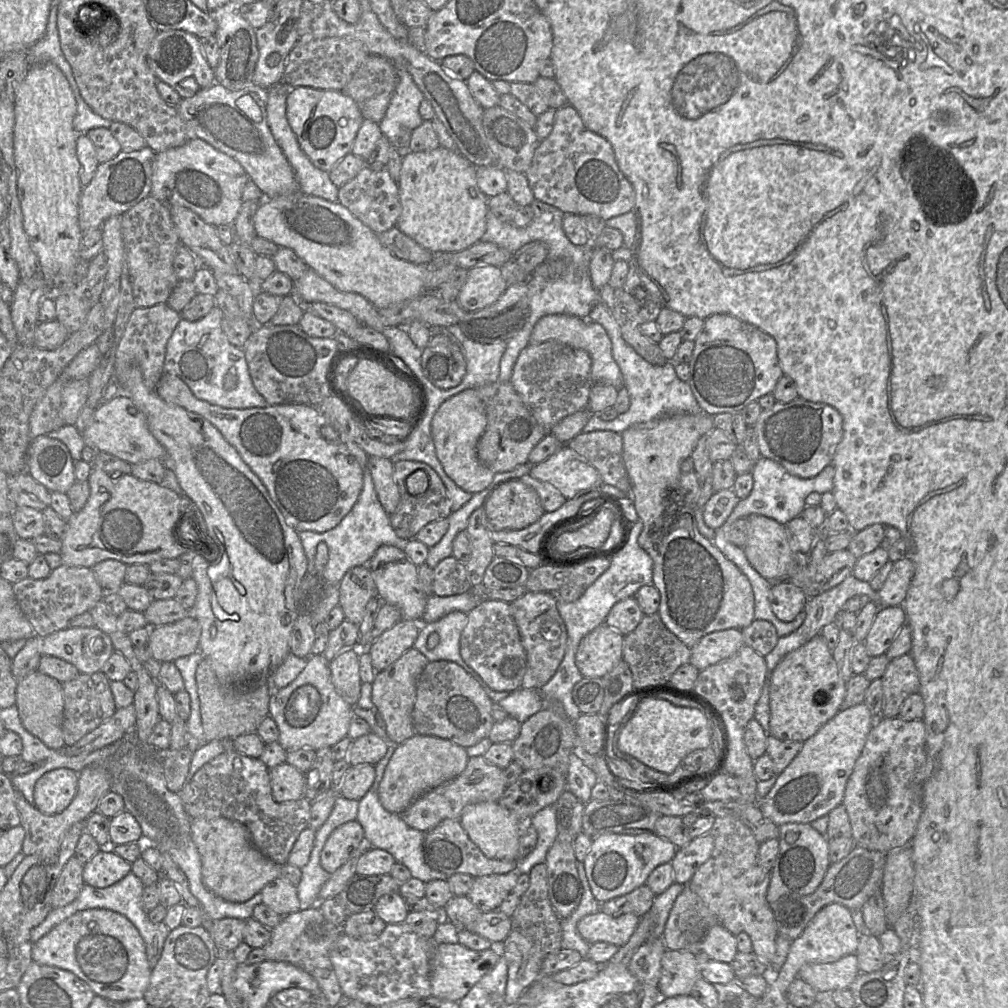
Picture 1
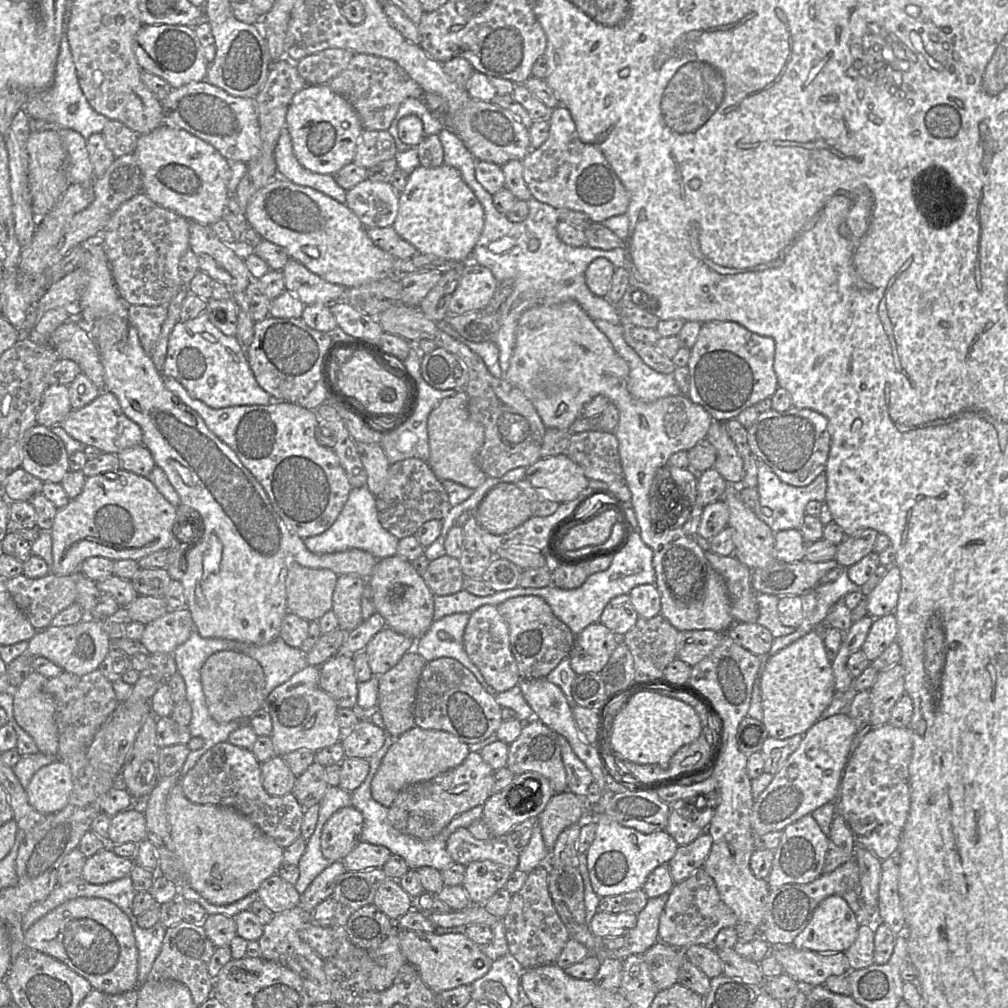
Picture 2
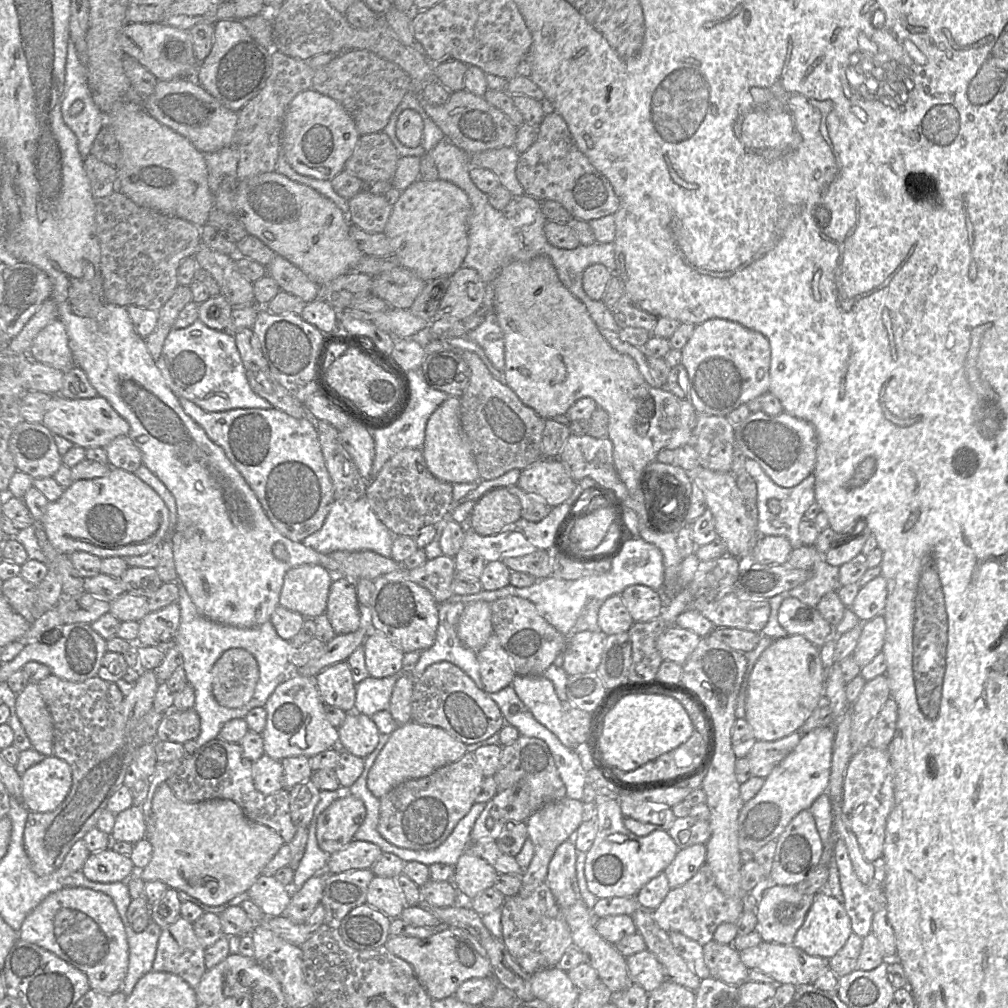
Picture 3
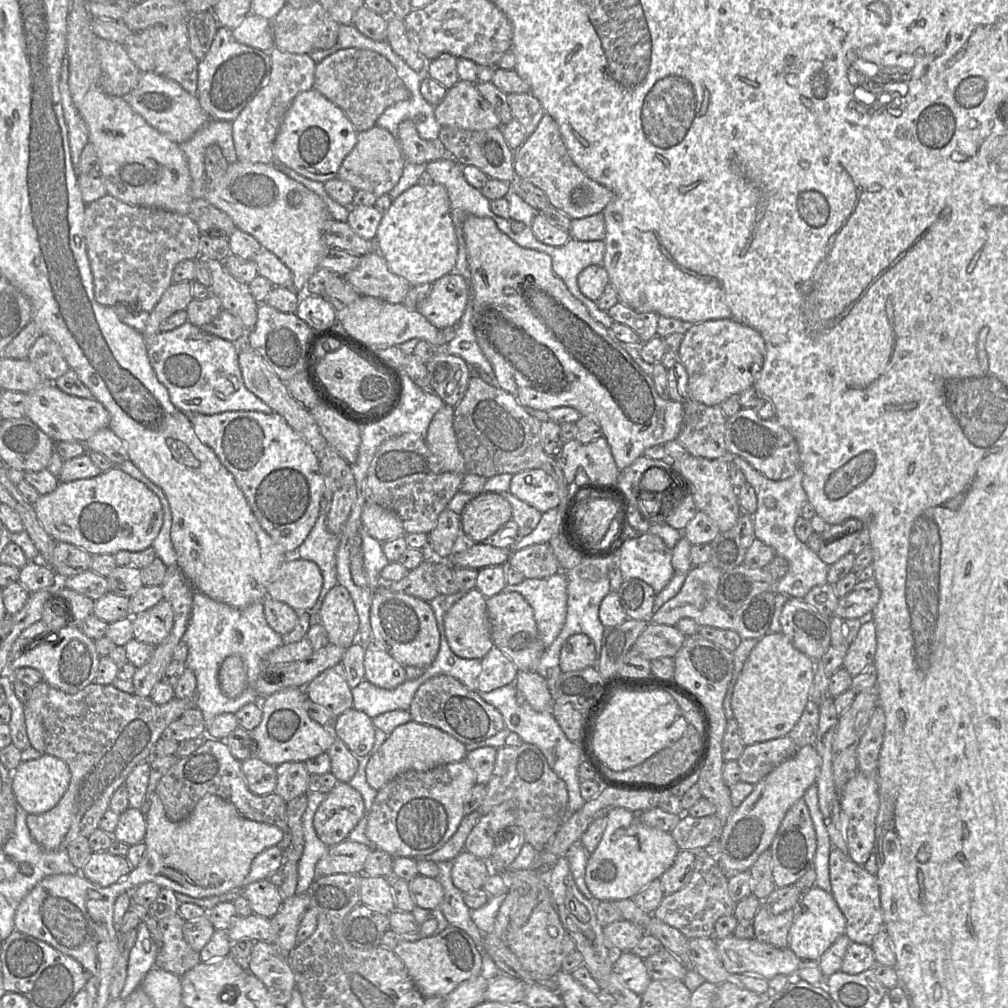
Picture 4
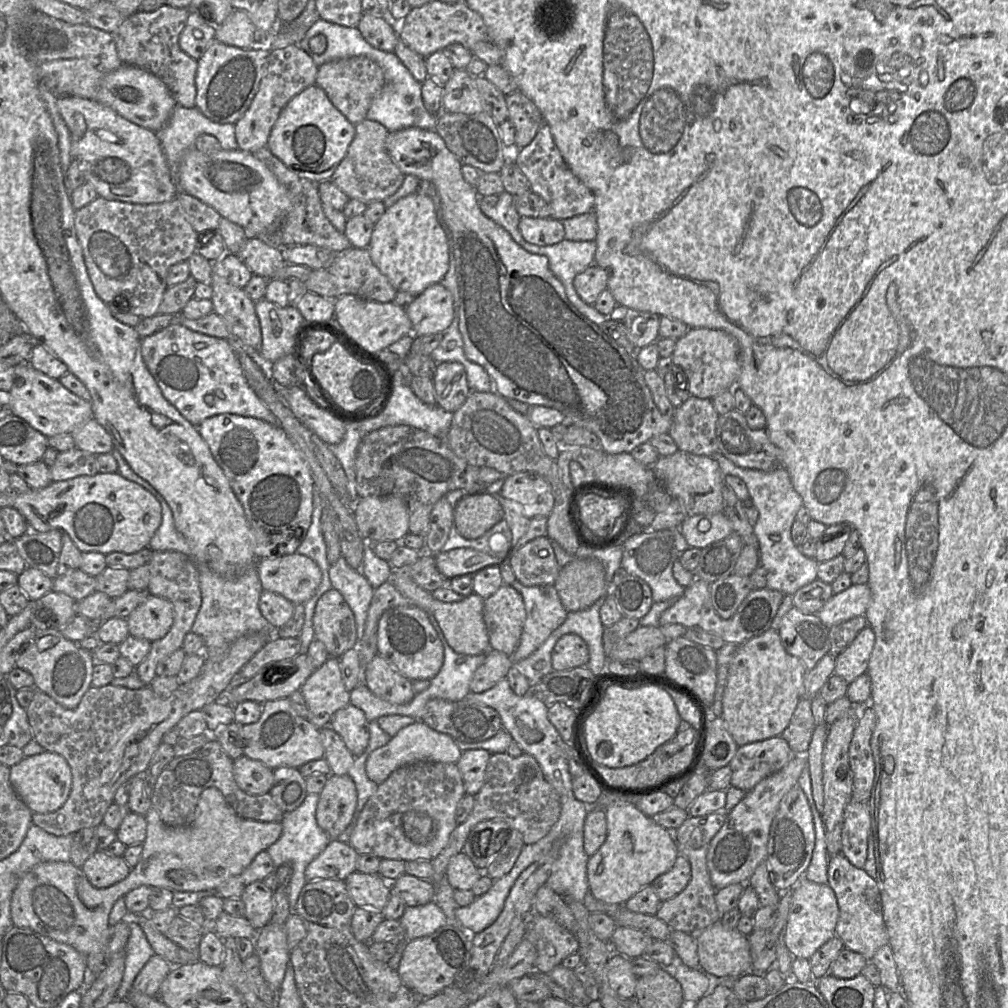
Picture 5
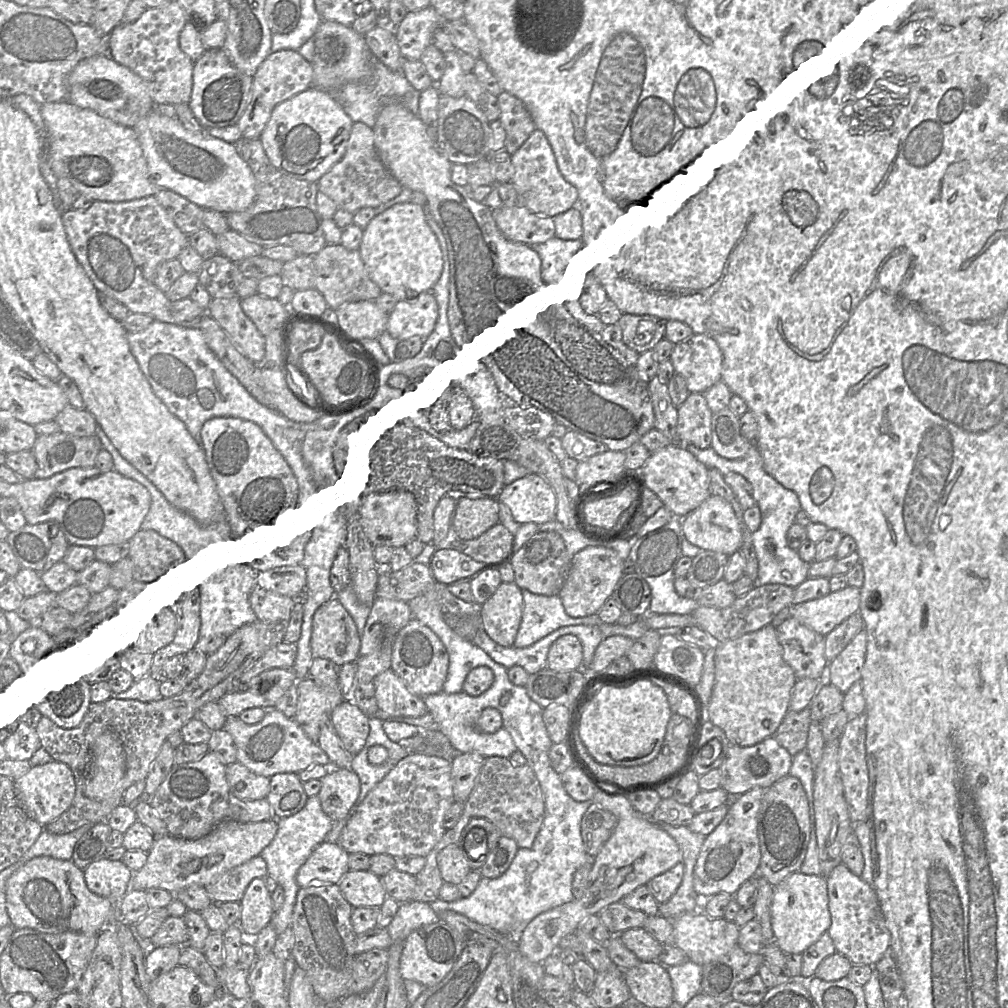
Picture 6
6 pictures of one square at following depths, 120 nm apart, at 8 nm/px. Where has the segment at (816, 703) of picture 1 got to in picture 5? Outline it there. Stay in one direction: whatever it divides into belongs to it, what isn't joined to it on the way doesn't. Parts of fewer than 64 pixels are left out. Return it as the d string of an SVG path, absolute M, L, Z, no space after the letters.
M773 628L737 647L729 663L721 718L738 746L781 735L802 698L807 671L799 658L785 650L778 630Z

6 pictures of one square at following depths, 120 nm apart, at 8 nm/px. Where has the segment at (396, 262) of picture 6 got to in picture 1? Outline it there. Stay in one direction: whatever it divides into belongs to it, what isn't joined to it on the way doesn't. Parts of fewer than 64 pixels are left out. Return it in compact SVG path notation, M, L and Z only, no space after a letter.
M439 146L405 155L402 158L398 193L402 210L395 227L432 253L464 250L480 241L486 231L488 197L478 187L476 166L457 150Z

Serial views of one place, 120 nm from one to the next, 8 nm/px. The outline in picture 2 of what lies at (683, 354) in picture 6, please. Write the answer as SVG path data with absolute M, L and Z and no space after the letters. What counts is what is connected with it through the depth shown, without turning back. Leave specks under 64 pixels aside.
M735 321L702 324L690 349L688 398L703 407L713 421L726 422L743 410L771 398L779 386L774 369L775 342Z

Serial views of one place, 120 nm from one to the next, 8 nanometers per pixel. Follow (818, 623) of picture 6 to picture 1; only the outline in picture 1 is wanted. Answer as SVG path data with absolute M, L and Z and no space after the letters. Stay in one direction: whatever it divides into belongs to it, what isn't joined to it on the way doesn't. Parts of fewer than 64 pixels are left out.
M908 557L894 562L886 581L878 591L882 606L903 604L914 570L914 564Z

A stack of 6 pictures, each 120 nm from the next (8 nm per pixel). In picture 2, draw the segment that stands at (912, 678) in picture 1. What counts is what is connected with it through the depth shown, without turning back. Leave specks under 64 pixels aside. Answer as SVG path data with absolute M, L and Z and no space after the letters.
M900 663L878 673L870 689L872 728L887 724L891 709L905 695L904 669Z

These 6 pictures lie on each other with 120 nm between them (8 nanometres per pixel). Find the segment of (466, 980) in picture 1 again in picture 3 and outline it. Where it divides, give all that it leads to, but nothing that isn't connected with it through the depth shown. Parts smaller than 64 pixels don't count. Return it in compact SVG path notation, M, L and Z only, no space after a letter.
M449 927L426 938L389 936L384 946L411 965L417 979L433 1000L453 996L466 980L492 976L489 959L476 951L461 928Z

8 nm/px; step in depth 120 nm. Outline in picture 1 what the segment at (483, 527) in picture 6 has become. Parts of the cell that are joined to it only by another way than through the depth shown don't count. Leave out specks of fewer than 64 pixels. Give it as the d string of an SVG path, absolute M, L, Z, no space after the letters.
M522 482L500 486L486 505L488 522L498 530L522 530L545 513L536 490Z

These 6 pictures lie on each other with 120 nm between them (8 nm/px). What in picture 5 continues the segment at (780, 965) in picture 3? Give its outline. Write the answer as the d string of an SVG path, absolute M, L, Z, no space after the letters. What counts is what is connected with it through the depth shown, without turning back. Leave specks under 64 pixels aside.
M719 920L692 935L696 938L699 968L707 975L738 978L744 974L753 973L748 937L740 933L736 927L725 928Z

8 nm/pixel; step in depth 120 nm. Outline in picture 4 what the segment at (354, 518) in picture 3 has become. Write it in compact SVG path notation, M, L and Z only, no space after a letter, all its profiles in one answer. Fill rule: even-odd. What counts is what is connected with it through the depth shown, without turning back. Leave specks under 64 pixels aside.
M321 500L319 516L309 535L296 551L296 556L315 562L322 573L323 585L317 603L310 610L313 621L318 620L318 610L329 590L338 584L336 571L336 552L341 534L333 534L326 527L325 501ZM361 525L360 539L363 550L364 570L367 574L368 587L377 589L382 584L381 570L390 562L382 549L382 542L370 536Z

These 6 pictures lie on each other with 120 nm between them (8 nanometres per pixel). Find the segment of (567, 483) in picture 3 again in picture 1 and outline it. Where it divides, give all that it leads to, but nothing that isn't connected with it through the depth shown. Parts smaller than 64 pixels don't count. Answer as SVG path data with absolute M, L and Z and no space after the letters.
M567 445L545 461L532 465L529 474L553 486L566 499L602 484L599 472Z

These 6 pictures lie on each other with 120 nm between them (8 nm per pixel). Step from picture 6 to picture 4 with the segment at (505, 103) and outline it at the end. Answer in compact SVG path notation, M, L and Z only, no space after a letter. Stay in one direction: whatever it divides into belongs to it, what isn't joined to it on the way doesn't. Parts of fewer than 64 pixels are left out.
M531 92L511 93L507 98L513 119L519 121L528 136L531 135L545 114L541 103Z

